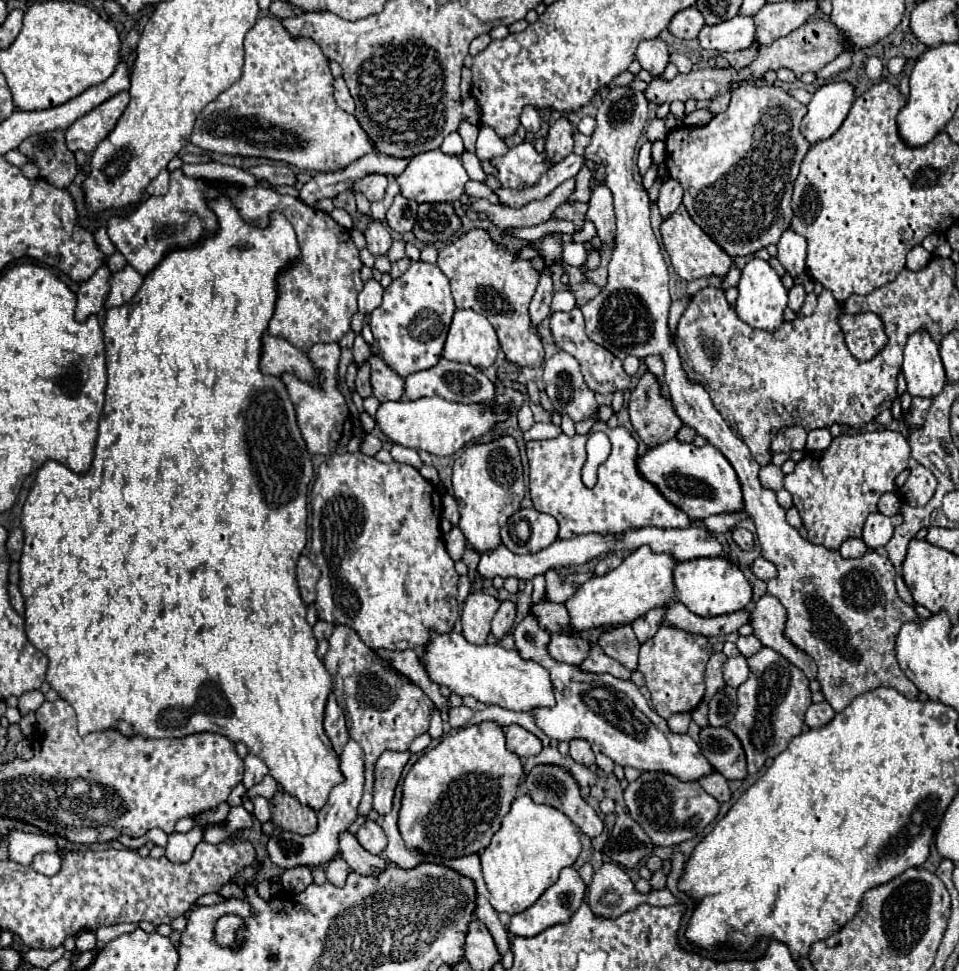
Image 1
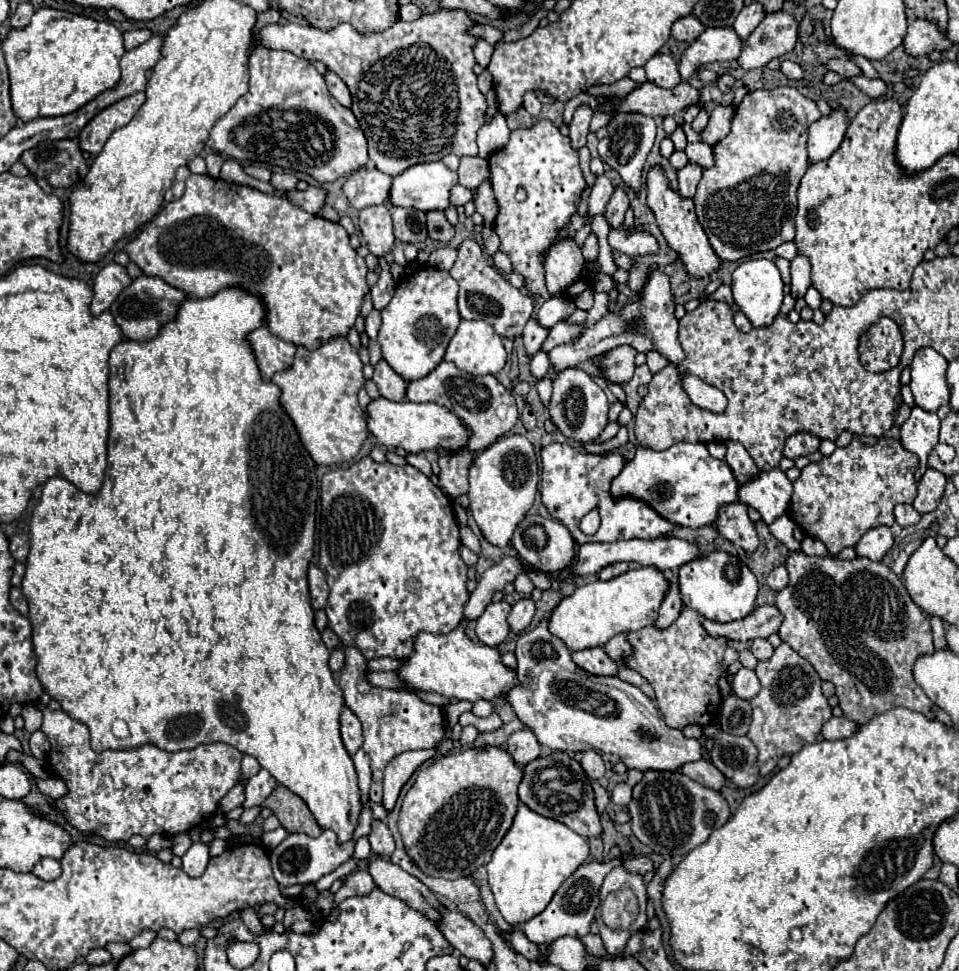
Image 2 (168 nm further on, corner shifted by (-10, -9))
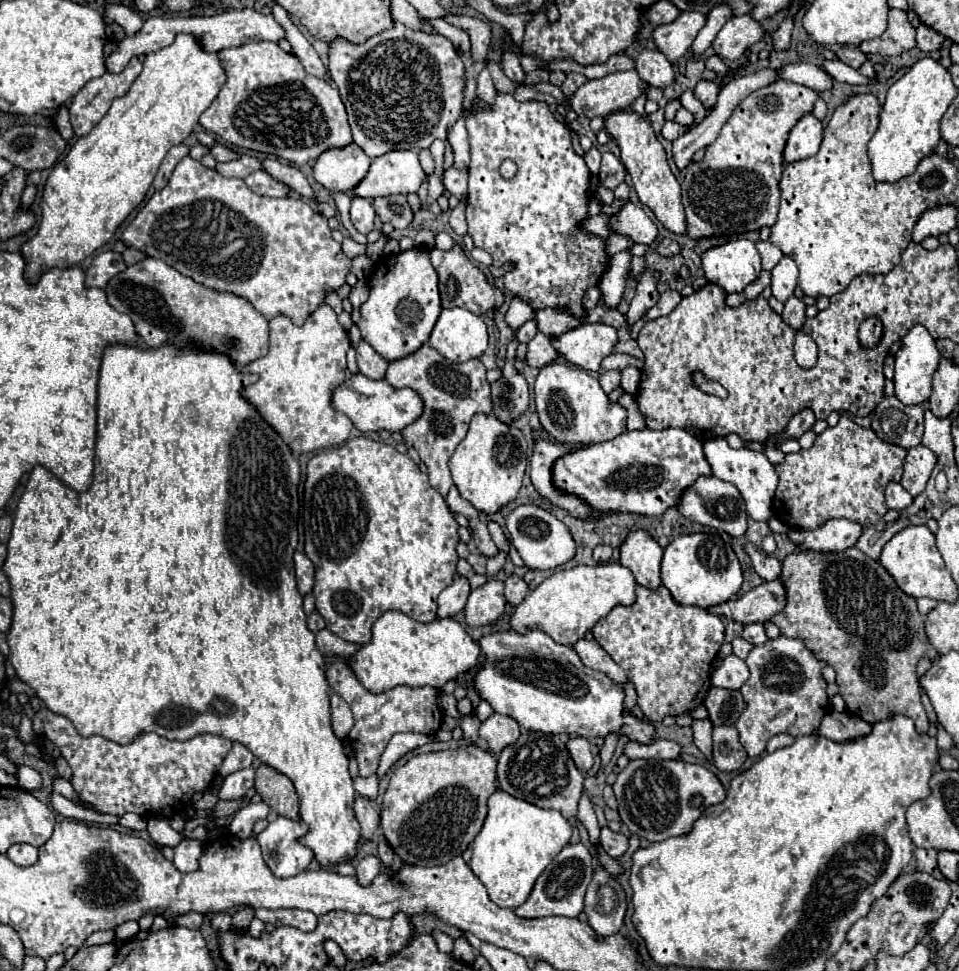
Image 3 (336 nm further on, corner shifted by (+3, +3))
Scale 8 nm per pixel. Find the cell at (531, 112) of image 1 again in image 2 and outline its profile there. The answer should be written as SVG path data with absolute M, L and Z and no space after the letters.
M527 92L525 94L525 100L523 100L523 108L531 114L531 116L539 116L541 112L541 102L537 100L537 96L533 92Z

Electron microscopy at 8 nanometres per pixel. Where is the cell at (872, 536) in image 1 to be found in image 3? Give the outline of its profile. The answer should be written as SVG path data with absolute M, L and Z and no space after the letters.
M834 518L826 520L814 530L790 530L788 540L796 544L800 550L814 550L814 552L842 552L858 540L862 534L862 526L852 520Z

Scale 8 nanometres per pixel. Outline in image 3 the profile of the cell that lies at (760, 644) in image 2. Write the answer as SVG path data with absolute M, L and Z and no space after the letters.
M760 622L748 624L748 626L744 628L744 632L742 632L742 638L744 638L744 640L748 640L750 644L754 644L754 646L764 644L764 642L768 640L766 630L764 630L764 624L760 624Z

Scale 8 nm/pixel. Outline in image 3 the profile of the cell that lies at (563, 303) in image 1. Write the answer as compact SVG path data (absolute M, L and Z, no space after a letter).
M512 300L504 320L506 320L506 324L508 324L512 330L518 330L526 320L532 320L534 314L536 314L536 312L534 312L534 310L530 308L530 304L526 304L524 300Z

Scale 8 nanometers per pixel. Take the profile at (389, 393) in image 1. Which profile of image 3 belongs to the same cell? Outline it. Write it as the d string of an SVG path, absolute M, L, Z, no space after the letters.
M360 340L358 348L356 348L356 362L358 362L358 370L364 376L374 378L374 380L384 378L386 368L388 368L388 362L380 354L376 354L376 350L364 340Z

